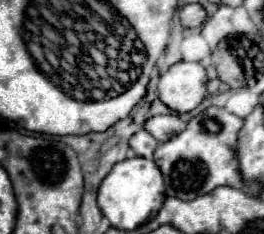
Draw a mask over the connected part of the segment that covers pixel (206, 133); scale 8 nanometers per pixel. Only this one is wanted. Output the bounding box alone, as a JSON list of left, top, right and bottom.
[154,107,248,201]

